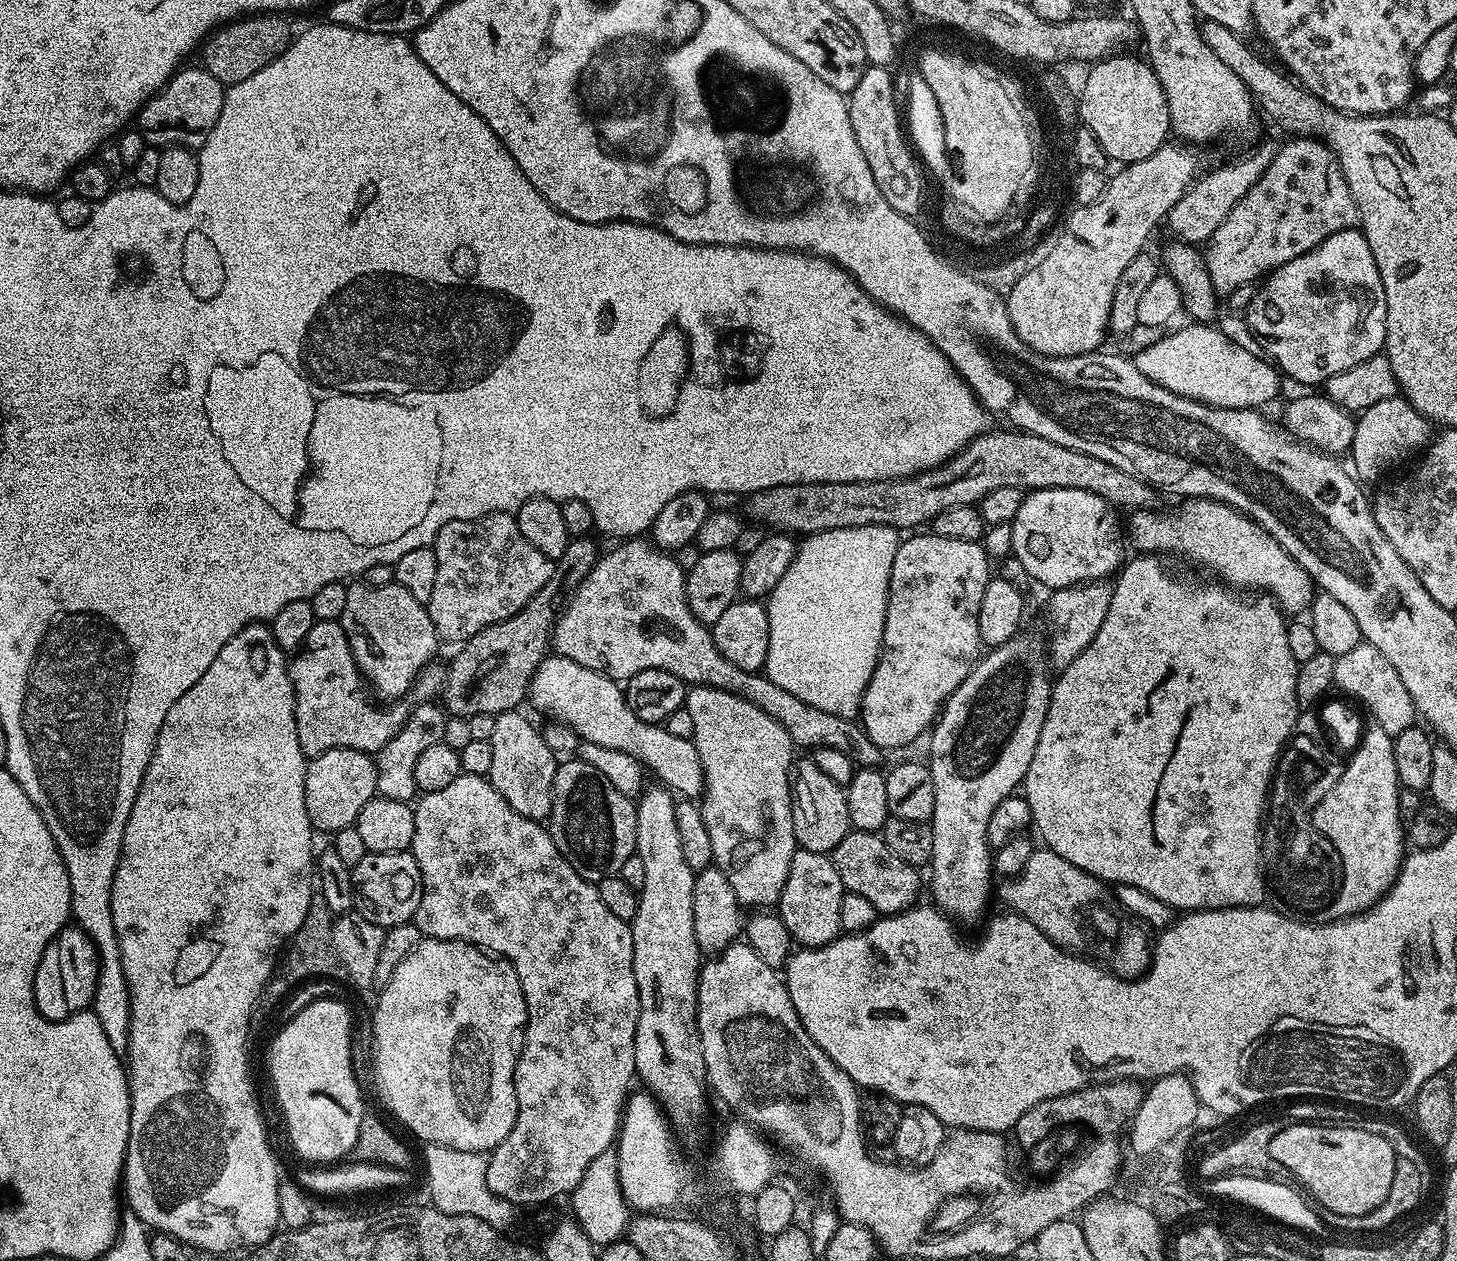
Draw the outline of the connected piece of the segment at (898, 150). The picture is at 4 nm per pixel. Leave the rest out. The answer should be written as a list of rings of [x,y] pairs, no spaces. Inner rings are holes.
[[[869,66],[864,69],[862,78],[858,78],[858,86],[846,96],[850,126],[854,126],[854,138],[858,138],[858,146],[870,166],[870,174],[874,174],[878,190],[882,190],[882,198],[886,198],[898,214],[916,218],[924,204],[922,168],[906,139],[902,112],[896,109],[896,88],[890,73],[888,68]]]

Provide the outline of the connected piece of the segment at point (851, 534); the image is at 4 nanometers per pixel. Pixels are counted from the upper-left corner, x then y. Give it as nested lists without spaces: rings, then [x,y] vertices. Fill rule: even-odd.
[[[885,524],[835,528],[799,541],[790,570],[766,597],[770,650],[763,671],[794,698],[853,719],[884,644],[888,583],[901,533]]]

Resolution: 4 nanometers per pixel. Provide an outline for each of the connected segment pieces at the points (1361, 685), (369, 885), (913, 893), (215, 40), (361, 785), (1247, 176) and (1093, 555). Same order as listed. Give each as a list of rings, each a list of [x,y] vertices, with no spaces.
[[[1367,642],[1354,646],[1354,650],[1336,657],[1334,678],[1336,679],[1335,687],[1341,688],[1345,692],[1343,693],[1345,697],[1353,696],[1357,700],[1355,701],[1357,705],[1364,704],[1363,711],[1365,713],[1368,711],[1372,715],[1371,719],[1380,724],[1388,736],[1402,734],[1402,730],[1417,723],[1418,713],[1415,702],[1410,698],[1410,690],[1406,690],[1402,678],[1398,678],[1398,670],[1390,666],[1382,650],[1370,646]]]
[[[411,851],[406,852],[369,852],[351,869],[352,881],[356,887],[359,911],[367,920],[379,928],[389,929],[399,924],[409,923],[422,902],[424,887],[418,862]]]
[[[850,830],[838,846],[830,853],[834,862],[834,870],[838,870],[838,878],[842,878],[845,889],[854,894],[862,894],[874,906],[877,914],[895,916],[897,912],[905,912],[917,903],[920,896],[921,873],[914,866],[902,862],[886,846],[883,835],[874,832],[858,832]]]
[[[253,14],[233,20],[230,24],[221,24],[203,41],[203,68],[226,86],[246,82],[250,74],[258,74],[262,66],[270,66],[270,62],[274,62],[274,58],[282,55],[292,43],[294,31],[284,20],[287,19],[280,14]]]
[[[331,748],[326,754],[311,757],[304,779],[306,814],[317,833],[335,834],[355,825],[358,814],[366,802],[377,795],[376,761],[367,752],[349,748]]]
[[[1260,144],[1257,148],[1249,150],[1245,156],[1240,156],[1237,160],[1232,160],[1229,164],[1224,164],[1221,168],[1216,168],[1213,172],[1205,171],[1203,175],[1192,181],[1187,190],[1174,202],[1174,206],[1168,211],[1166,225],[1173,232],[1175,239],[1181,244],[1203,245],[1211,240],[1214,230],[1222,226],[1222,222],[1246,198],[1246,194],[1266,174],[1266,166],[1274,162],[1277,145]]]
[[[1038,488],[1029,491],[1024,497],[1024,501],[1020,503],[1018,514],[1012,520],[1013,528],[1013,546],[1012,553],[1018,558],[1018,562],[1022,562],[1022,566],[1026,566],[1026,574],[1033,581],[1036,580],[1040,584],[1045,584],[1048,590],[1055,590],[1058,588],[1074,588],[1082,584],[1091,584],[1094,580],[1104,580],[1111,577],[1113,573],[1121,567],[1122,559],[1120,555],[1124,552],[1124,544],[1120,541],[1120,520],[1117,509],[1113,508],[1111,504],[1107,504],[1102,498],[1098,498],[1098,494],[1090,494],[1090,490],[1070,490],[1069,488]]]

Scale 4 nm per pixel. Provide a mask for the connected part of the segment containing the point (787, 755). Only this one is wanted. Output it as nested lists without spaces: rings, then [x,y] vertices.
[[[692,686],[688,688],[688,699],[686,707],[690,710],[690,719],[694,721],[694,734],[691,741],[696,745],[698,758],[702,758],[702,770],[704,771],[704,791],[700,813],[706,822],[706,830],[710,830],[710,846],[712,847],[712,859],[715,867],[720,868],[726,878],[730,878],[730,886],[734,886],[734,894],[738,894],[738,902],[748,910],[768,910],[779,905],[782,886],[786,886],[786,874],[790,874],[790,858],[794,858],[797,850],[796,835],[794,834],[794,818],[792,817],[792,785],[790,773],[794,763],[794,745],[790,734],[770,714],[766,714],[751,704],[746,698],[738,697],[733,692],[720,690],[718,688],[705,688],[703,686]]]

